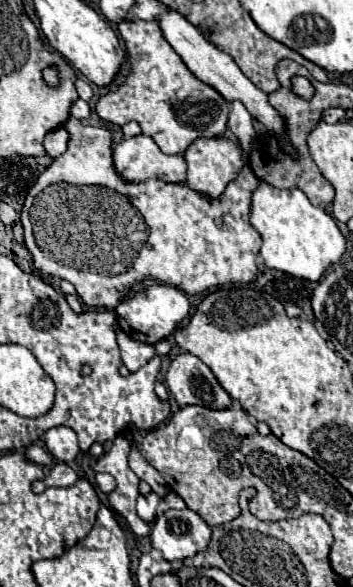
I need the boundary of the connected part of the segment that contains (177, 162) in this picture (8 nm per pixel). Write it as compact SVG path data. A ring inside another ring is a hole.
M145 135L123 139L113 149L113 165L117 175L127 183L141 183L147 179L181 183L185 179L183 155L161 153L155 141Z

